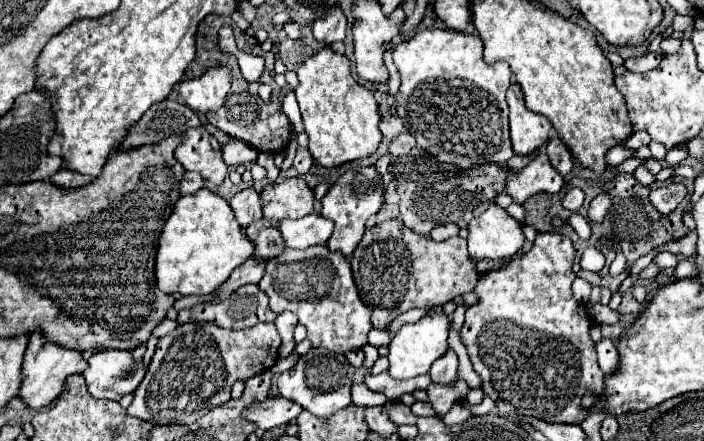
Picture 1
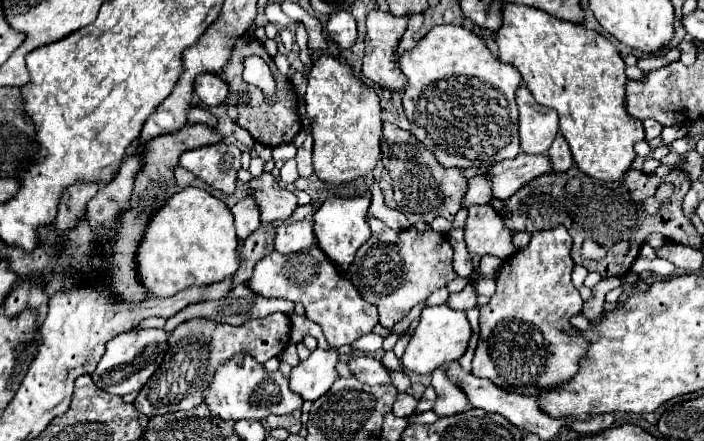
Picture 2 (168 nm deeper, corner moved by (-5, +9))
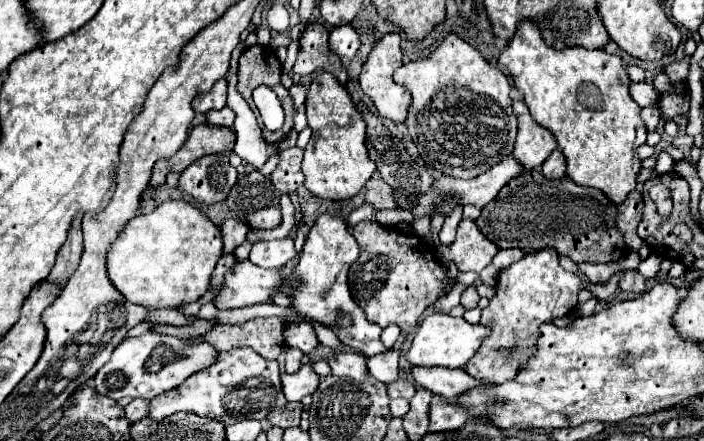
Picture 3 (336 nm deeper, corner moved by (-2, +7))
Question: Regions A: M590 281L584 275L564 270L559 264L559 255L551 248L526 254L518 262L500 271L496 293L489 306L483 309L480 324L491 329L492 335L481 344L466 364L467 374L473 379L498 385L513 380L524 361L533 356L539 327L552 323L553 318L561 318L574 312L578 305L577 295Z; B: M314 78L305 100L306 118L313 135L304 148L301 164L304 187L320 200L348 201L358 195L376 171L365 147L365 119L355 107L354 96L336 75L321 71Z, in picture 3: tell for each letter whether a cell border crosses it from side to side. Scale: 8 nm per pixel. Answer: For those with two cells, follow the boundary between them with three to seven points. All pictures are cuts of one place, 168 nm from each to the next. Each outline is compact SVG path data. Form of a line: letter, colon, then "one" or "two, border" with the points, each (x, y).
A: one
B: one

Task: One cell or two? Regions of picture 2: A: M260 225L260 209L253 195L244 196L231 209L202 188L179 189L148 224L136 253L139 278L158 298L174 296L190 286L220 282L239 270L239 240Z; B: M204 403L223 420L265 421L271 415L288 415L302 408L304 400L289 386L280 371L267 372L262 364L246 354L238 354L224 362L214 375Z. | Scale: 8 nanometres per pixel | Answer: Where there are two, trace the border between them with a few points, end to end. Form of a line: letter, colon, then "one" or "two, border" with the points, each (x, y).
A: two, border (231, 209), (235, 234), (239, 239)
B: one

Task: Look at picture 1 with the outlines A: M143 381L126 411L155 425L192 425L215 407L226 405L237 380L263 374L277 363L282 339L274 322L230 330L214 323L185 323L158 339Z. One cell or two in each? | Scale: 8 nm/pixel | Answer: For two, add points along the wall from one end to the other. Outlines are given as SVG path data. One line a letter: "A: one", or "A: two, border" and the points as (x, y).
A: one

